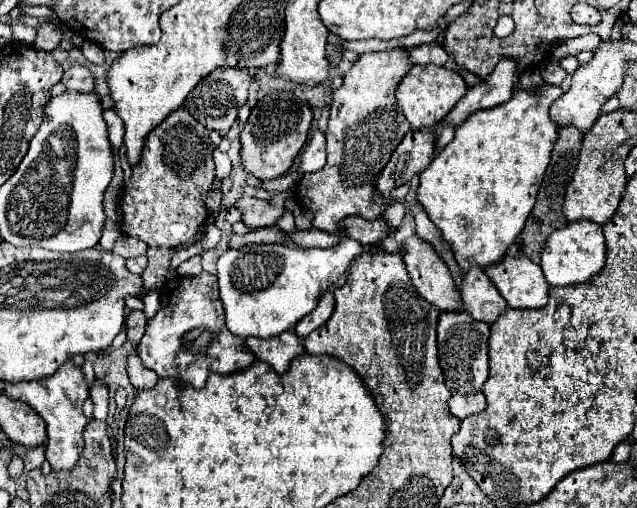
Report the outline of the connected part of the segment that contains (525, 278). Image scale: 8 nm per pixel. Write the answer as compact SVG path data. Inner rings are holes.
M505 255L503 263L483 269L509 309L539 309L549 299L549 285L543 271L529 259Z

